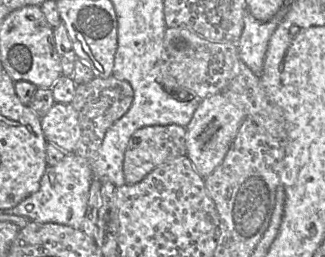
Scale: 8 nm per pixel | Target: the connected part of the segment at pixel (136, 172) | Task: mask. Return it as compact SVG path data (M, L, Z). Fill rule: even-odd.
M176 125L147 126L130 138L123 160L126 184L144 179L158 166L186 156L186 128Z

